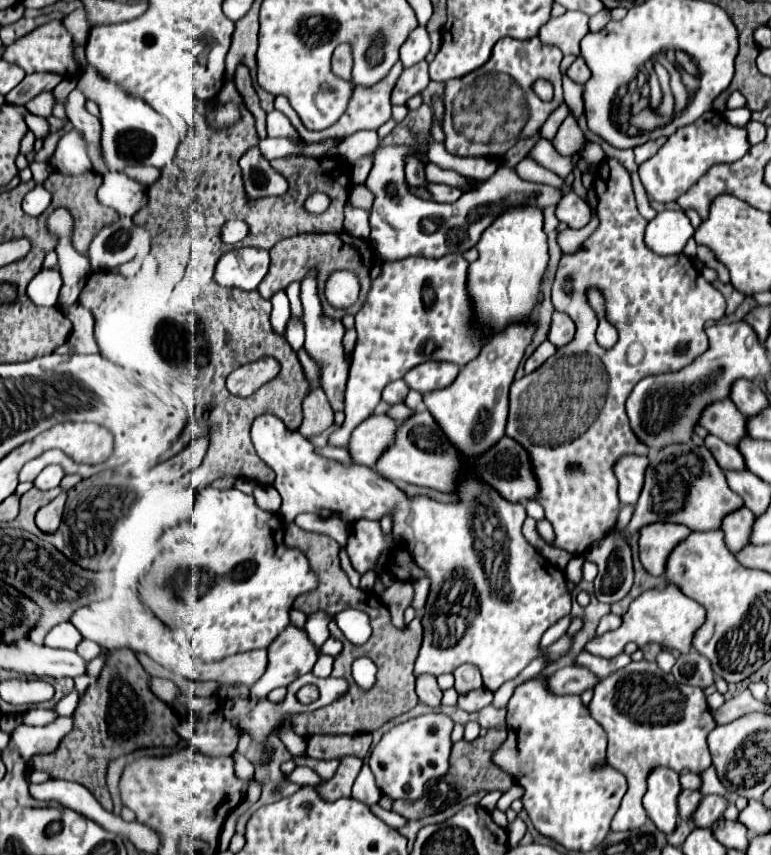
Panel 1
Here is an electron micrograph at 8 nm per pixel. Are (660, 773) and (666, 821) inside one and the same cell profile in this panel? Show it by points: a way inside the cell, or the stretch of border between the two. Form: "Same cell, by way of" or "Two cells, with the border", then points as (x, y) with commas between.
Same cell, by way of (665, 797)

